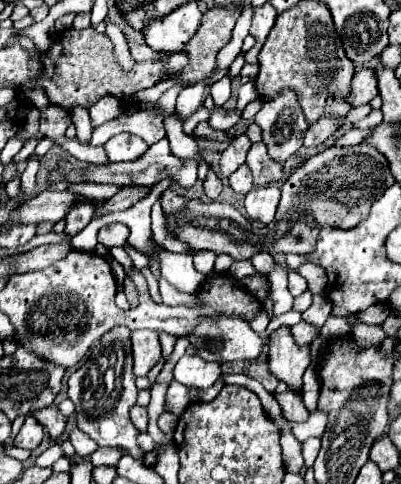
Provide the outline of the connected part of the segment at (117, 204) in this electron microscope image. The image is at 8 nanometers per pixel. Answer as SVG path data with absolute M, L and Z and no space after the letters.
M122 188L114 198L108 200L106 208L104 210L96 210L96 216L102 216L102 214L108 214L112 210L124 210L124 208L130 208L134 206L138 200L142 200L148 192L146 190L138 190L138 188Z

